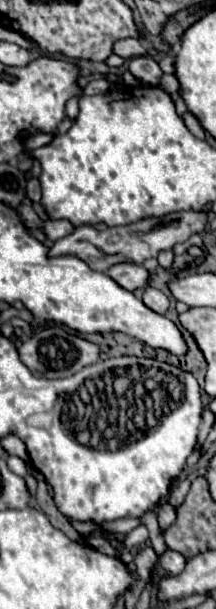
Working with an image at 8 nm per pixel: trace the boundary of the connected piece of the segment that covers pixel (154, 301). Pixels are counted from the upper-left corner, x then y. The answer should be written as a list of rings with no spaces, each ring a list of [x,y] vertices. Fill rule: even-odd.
[[[145,287],[145,293],[143,293],[143,303],[153,309],[155,313],[165,313],[169,309],[169,299],[165,293],[161,293],[159,289],[155,287]]]

